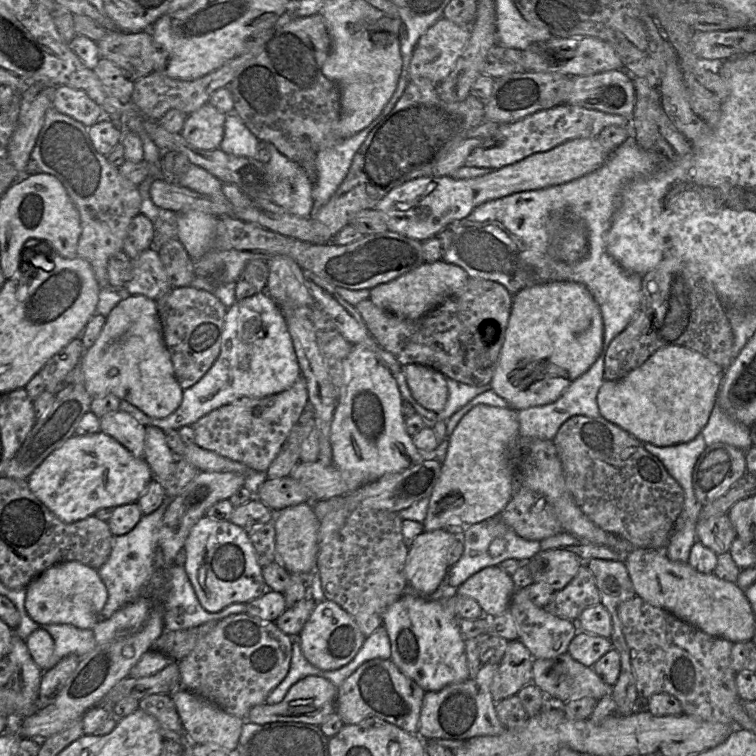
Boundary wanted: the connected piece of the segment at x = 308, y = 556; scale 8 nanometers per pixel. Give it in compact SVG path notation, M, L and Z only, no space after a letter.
M312 503L290 506L277 512L273 523L276 530L276 554L278 561L290 574L306 576L313 572L317 568L320 520L312 509Z

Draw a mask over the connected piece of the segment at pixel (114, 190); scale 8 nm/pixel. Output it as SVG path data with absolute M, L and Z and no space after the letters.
M52 105L46 112L44 125L25 171L27 175L40 173L53 175L64 185L80 214L82 233L78 242L78 257L91 264L101 288L110 287L107 272L108 261L113 255L123 250L128 228L133 218L140 214L142 198L138 187L124 179L119 172L119 168L112 166L106 156L97 152L89 137L89 129L85 125L60 113Z

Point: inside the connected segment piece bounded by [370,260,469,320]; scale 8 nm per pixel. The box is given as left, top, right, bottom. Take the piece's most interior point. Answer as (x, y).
(412, 295)

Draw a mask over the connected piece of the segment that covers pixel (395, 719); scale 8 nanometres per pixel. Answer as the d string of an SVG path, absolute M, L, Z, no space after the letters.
M372 659L363 663L338 688L336 710L344 725L358 724L376 717L416 734L425 691L405 676L391 659Z

